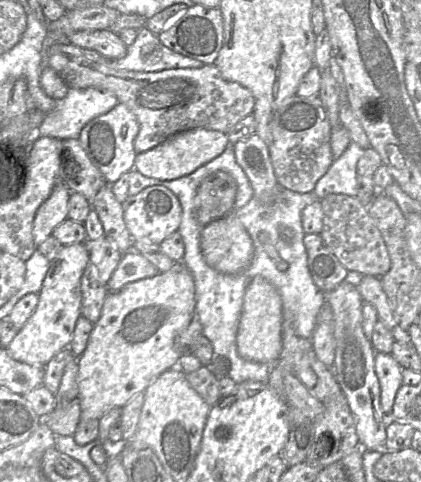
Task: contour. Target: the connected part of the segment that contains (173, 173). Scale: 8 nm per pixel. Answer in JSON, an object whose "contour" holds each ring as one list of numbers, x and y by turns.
{"contour":[[197,128,175,134,146,152,136,154,134,169,145,177,171,181,191,174,202,165,218,157,230,145,227,134]]}

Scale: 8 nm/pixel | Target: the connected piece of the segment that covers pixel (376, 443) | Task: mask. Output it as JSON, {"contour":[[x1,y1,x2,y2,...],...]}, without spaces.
{"contour":[[342,282,325,293,325,301,331,306,334,318,335,360,333,374,346,396,355,418,355,428,360,446,364,450,383,451,386,427,380,404,380,385,375,372,375,354,372,343,363,331,363,299,352,284]]}

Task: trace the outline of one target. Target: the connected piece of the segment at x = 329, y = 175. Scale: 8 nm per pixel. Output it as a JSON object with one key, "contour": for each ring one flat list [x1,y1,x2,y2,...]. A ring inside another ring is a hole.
{"contour":[[351,143,344,153,335,159,328,171,316,183,313,194,321,200,329,194,344,194,357,197,357,163,364,150,357,144]]}

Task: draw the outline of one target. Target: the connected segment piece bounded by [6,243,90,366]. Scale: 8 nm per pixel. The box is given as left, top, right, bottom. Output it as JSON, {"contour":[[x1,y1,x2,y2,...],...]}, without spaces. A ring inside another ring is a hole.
{"contour":[[84,243,63,245,50,262,38,293,38,304,7,346,11,358,33,366,45,366,59,351,67,348,81,313,81,277,90,264,90,254]]}

